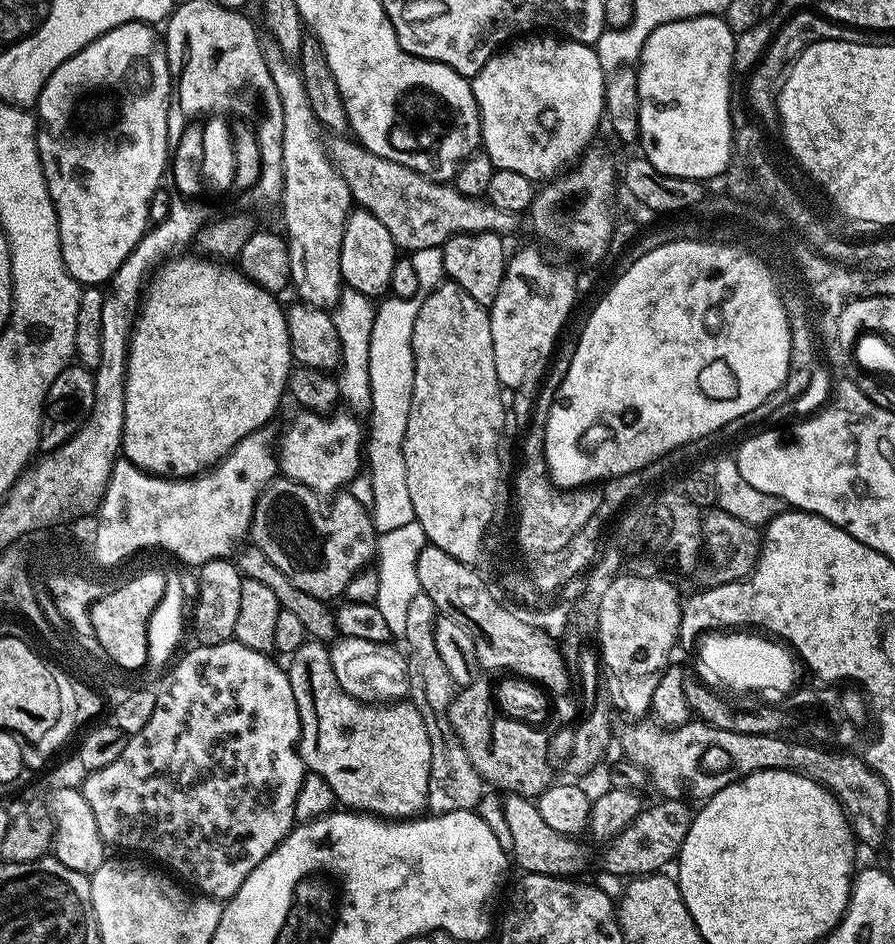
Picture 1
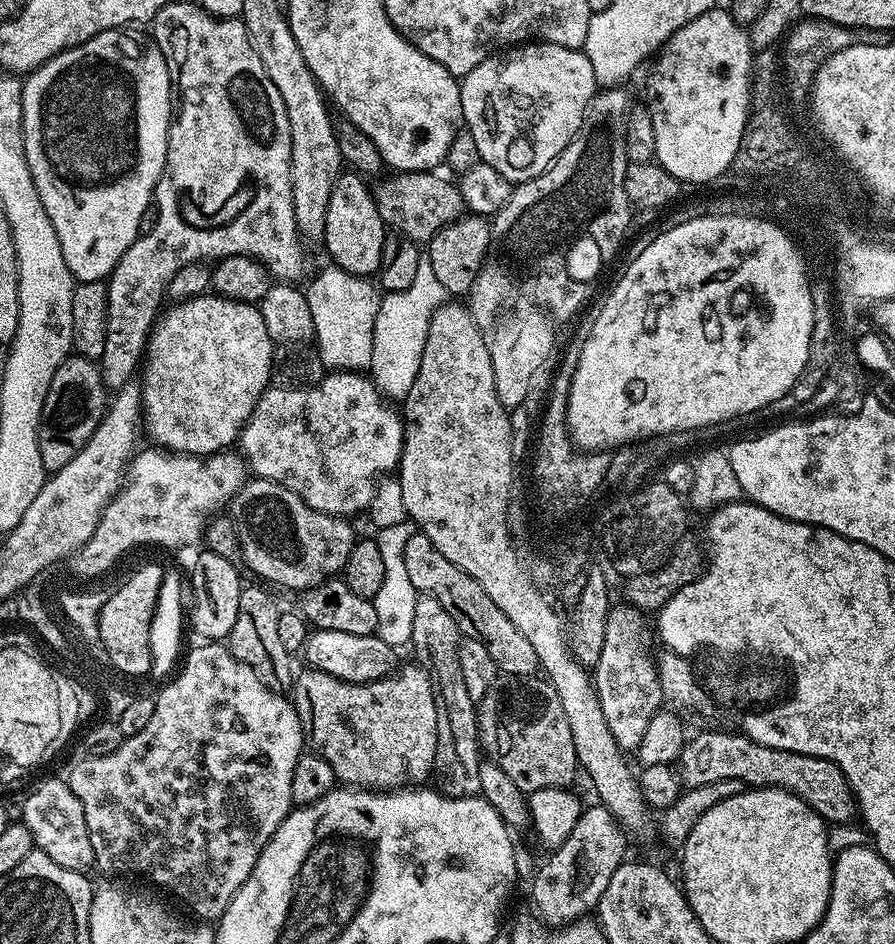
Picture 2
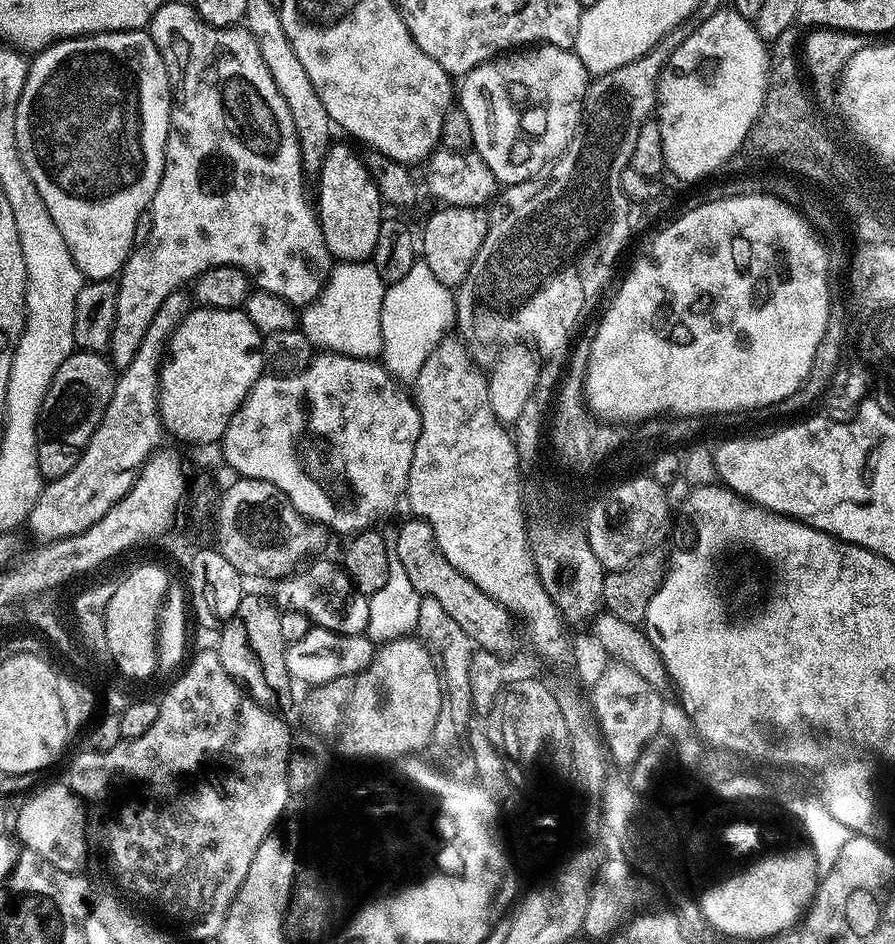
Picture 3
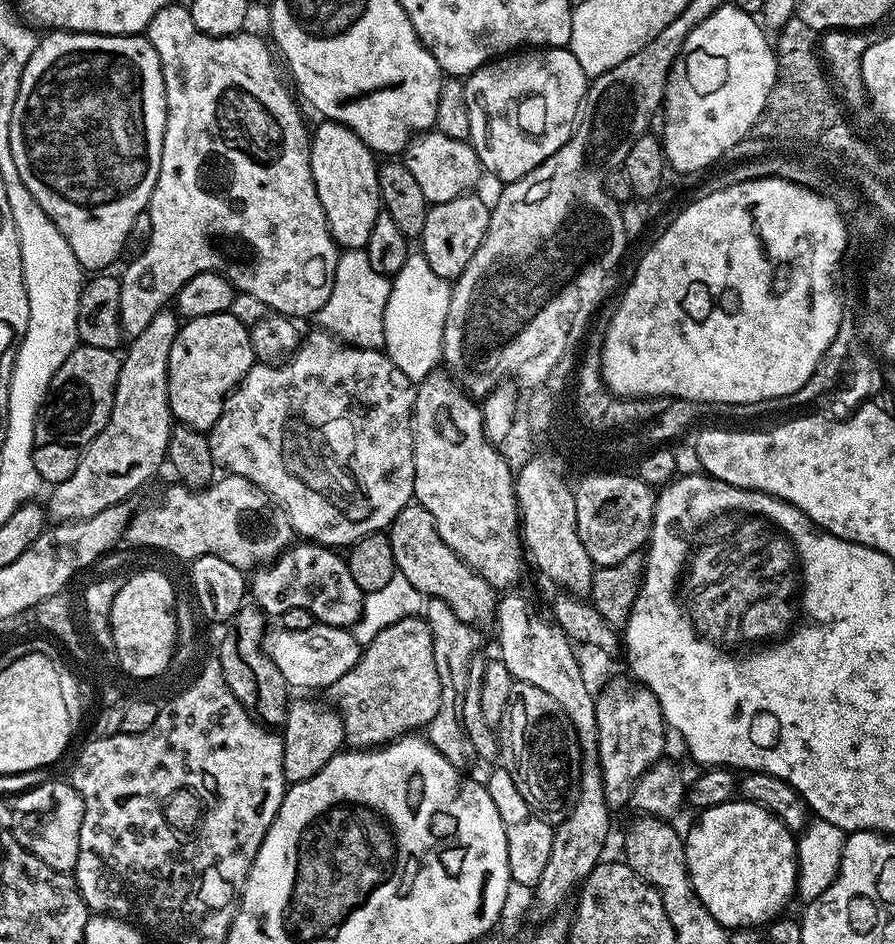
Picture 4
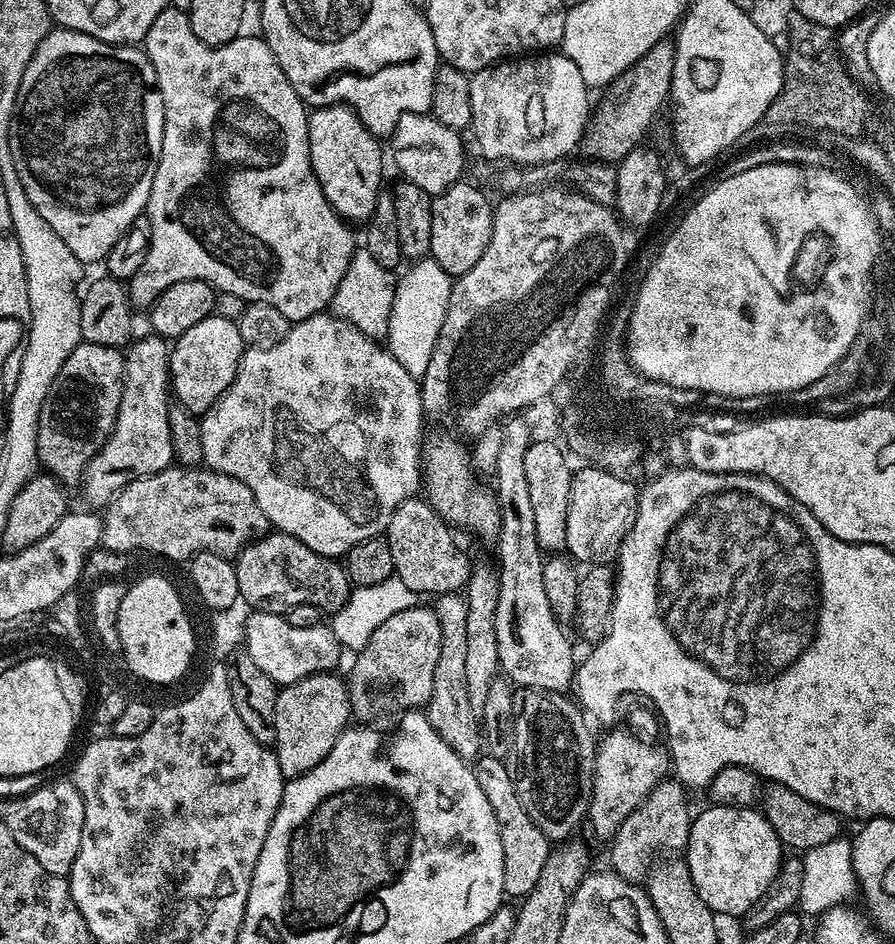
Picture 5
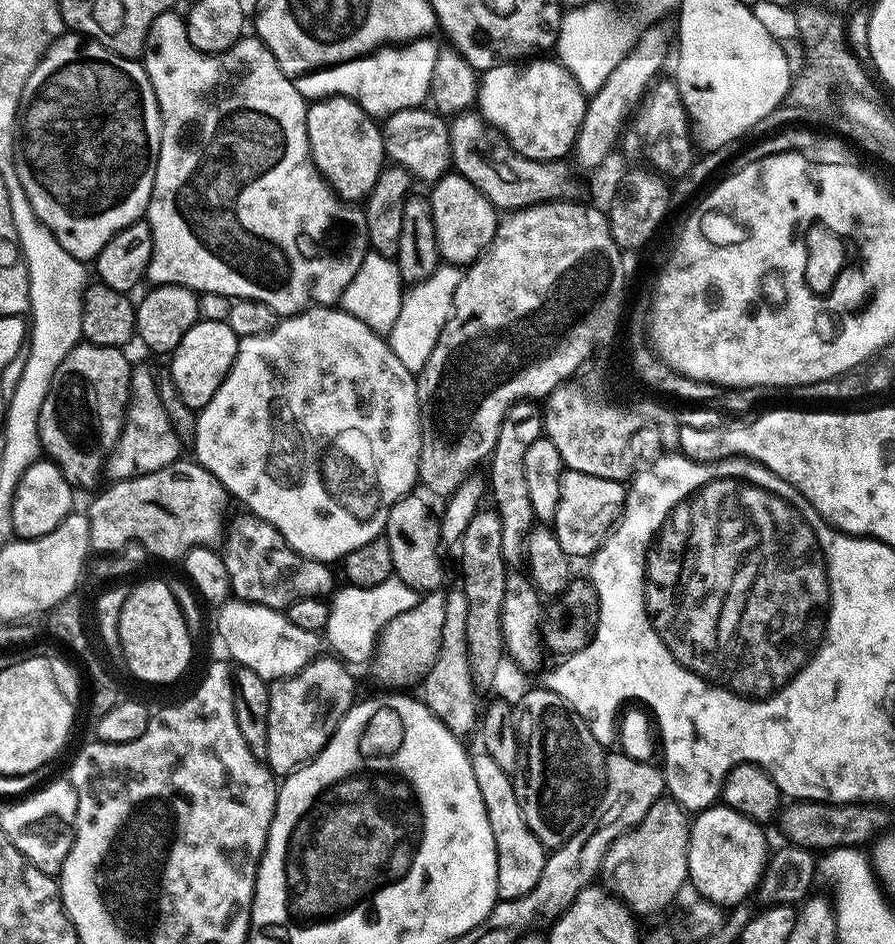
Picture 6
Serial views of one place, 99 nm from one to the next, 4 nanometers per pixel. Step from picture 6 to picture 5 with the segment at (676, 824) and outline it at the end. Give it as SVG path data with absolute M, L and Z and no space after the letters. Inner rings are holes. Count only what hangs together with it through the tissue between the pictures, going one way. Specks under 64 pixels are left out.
M665 778L654 786L654 790L639 804L622 822L615 836L611 837L612 864L611 871L617 872L623 880L633 882L647 881L649 873L653 871L652 859L659 852L676 852L687 849L688 830L692 827L693 813L688 813L688 796L683 784L675 778Z

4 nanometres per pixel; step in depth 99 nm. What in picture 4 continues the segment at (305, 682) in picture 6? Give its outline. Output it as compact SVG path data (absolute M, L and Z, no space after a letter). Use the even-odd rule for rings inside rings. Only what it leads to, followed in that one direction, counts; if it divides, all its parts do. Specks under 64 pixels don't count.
M293 699L288 705L288 711L283 713L284 732L282 739L282 770L285 785L291 786L298 782L306 782L306 778L314 778L330 758L345 747L344 723L340 713L331 703L319 704L316 700Z

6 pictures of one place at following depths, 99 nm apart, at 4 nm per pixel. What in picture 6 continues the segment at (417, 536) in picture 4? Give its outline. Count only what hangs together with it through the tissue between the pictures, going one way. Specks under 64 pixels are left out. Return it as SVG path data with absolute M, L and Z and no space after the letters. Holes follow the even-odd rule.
M423 495L404 496L390 510L383 535L388 538L393 558L394 576L412 587L416 593L437 591L440 585L440 522L437 513L423 500Z

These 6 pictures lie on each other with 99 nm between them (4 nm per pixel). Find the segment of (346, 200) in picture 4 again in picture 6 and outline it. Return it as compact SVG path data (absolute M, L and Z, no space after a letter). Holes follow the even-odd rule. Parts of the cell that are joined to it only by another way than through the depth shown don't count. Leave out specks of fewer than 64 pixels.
M326 96L308 104L306 130L312 161L336 194L353 202L367 198L374 182L378 182L378 174L386 167L381 125L349 96Z

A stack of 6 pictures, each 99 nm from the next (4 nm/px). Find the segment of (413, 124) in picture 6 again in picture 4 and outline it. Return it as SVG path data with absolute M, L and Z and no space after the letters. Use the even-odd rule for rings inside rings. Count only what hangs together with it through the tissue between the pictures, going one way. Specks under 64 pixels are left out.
M435 130L419 133L404 149L402 159L410 174L414 174L422 194L426 194L429 205L450 202L450 198L471 193L482 177L480 159L468 140L446 138L446 134Z

